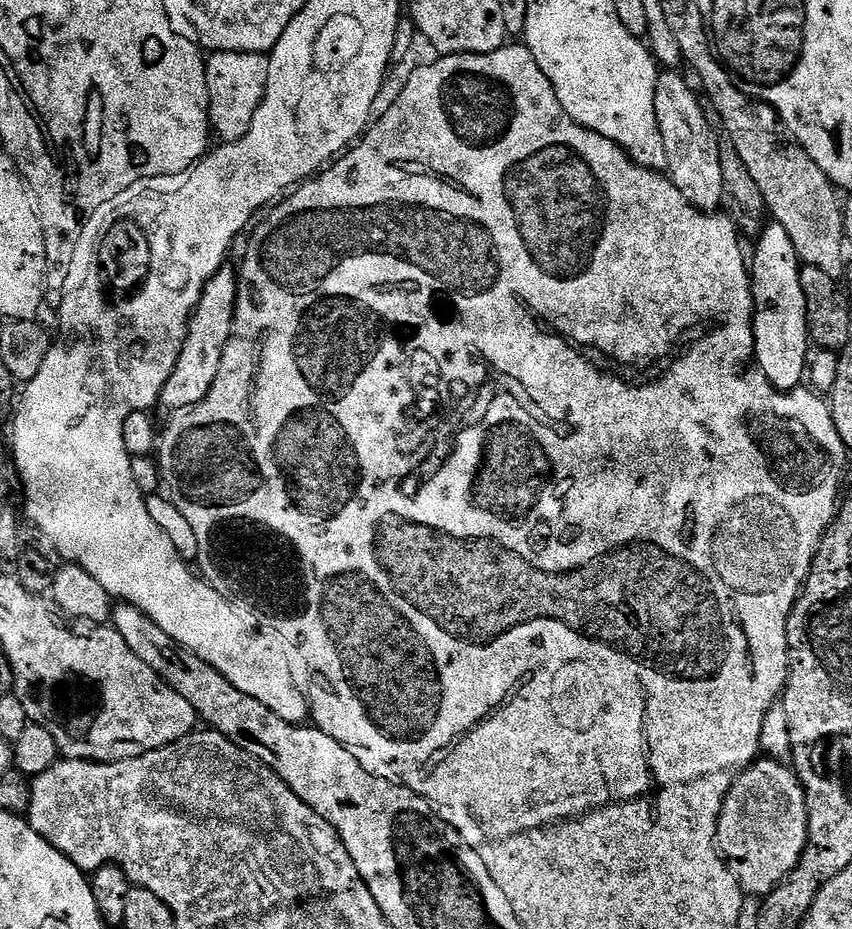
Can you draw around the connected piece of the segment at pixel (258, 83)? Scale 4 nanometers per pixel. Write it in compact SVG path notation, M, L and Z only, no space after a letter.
M217 52L207 57L208 114L211 127L224 142L241 140L254 122L254 114L268 85L268 56L258 52Z

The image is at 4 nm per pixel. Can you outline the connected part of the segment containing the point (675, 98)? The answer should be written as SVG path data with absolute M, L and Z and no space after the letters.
M664 70L664 71L661 71L661 72L660 72L660 73L659 73L659 75L657 75L657 78L656 78L656 93L655 93L655 94L654 94L654 110L655 110L655 111L656 111L656 117L657 117L657 118L658 118L658 130L662 130L662 138L663 138L663 139L664 139L664 145L665 145L665 146L666 146L666 158L667 158L667 159L668 159L668 167L667 167L667 169L666 169L666 172L667 172L667 175L668 175L668 176L669 176L669 177L670 177L670 179L671 179L671 180L672 180L672 181L673 181L673 182L674 182L674 186L678 186L678 190L682 190L682 198L686 198L686 202L690 202L690 203L691 203L691 204L692 204L692 205L694 205L694 207L696 207L696 208L701 208L701 209L702 209L702 211L703 211L703 212L716 212L716 211L717 211L717 209L719 209L719 207L718 207L718 206L719 206L719 204L720 204L720 203L721 203L721 204L722 204L722 205L723 205L723 204L724 204L724 203L725 203L725 200L726 200L726 197L725 197L725 195L724 195L724 182L723 182L723 180L722 180L722 149L720 149L720 140L719 140L719 138L718 138L718 137L716 137L716 132L715 132L715 130L714 130L714 129L712 129L712 124L711 124L711 122L710 122L710 121L708 121L708 116L709 116L709 113L708 113L708 112L707 112L707 111L706 111L706 108L705 108L705 105L704 105L704 104L703 104L703 103L702 103L702 100L701 100L701 104L702 104L702 105L700 105L700 100L699 100L699 98L698 98L698 97L696 97L696 92L695 92L695 90L694 90L694 89L692 89L692 88L691 88L691 86L690 86L690 85L688 85L688 84L687 84L687 82L686 82L686 81L684 81L684 80L683 80L683 78L682 78L682 77L680 77L680 76L679 76L679 75L680 75L680 74L681 74L681 73L680 73L680 72L679 72L679 71L676 71L676 70Z

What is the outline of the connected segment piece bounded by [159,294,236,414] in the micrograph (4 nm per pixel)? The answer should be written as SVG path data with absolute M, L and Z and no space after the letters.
M205 294L188 319L188 333L182 354L174 366L174 374L166 382L160 395L159 407L165 408L168 414L182 412L193 408L206 398L206 394L214 386L214 378L218 378L218 366L222 366L222 354L232 336L232 323L236 313L236 297L212 296Z

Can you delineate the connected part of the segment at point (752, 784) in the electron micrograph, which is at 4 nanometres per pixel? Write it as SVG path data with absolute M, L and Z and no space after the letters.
M765 758L757 759L755 764L747 768L741 776L736 780L732 789L728 792L727 798L724 800L722 814L720 815L720 822L718 826L718 834L716 835L716 843L736 880L740 884L740 888L749 897L757 896L763 898L770 895L774 889L780 885L788 877L789 874L798 866L804 851L808 846L808 795L804 793L804 787L800 784L800 777L796 775L795 771L787 763L779 764L776 760L764 760Z

